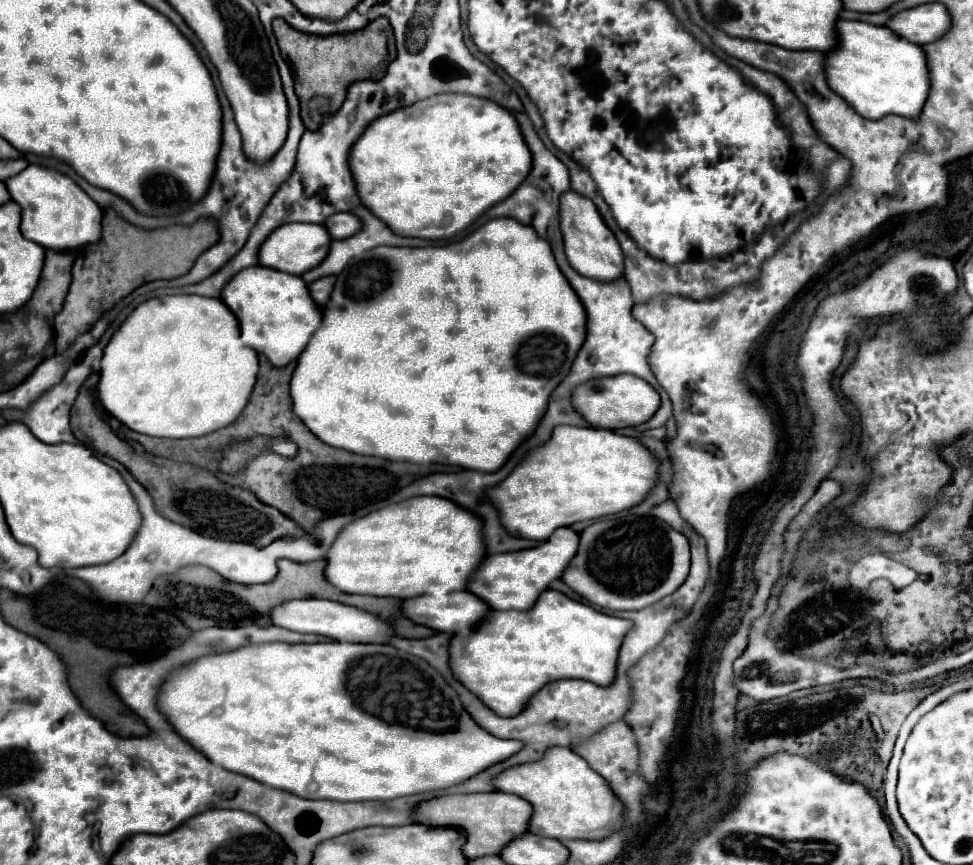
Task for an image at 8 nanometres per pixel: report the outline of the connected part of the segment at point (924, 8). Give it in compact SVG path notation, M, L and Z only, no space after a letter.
M930 2L898 12L884 26L890 28L892 32L898 32L908 42L922 46L942 38L944 32L950 28L948 24L950 24L950 16L944 4Z

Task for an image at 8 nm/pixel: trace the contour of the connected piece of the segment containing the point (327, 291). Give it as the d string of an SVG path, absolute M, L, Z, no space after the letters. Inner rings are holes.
M326 276L326 278L320 278L320 280L312 282L312 284L308 284L310 296L312 296L312 300L314 300L320 308L328 302L328 296L332 294L334 282L336 282L336 276Z

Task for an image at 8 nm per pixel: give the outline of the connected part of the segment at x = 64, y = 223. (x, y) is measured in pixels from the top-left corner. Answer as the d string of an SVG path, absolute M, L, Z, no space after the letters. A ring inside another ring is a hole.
M30 164L20 174L8 178L4 184L8 184L12 200L22 208L20 230L24 238L52 250L76 250L100 240L102 208L62 172Z

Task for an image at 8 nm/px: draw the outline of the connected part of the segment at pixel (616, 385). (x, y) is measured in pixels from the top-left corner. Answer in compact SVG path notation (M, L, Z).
M618 374L618 376L606 376L588 380L572 390L572 406L580 416L592 426L592 428L606 428L606 430L618 430L626 426L638 426L654 416L654 412L660 406L658 392L632 374Z

